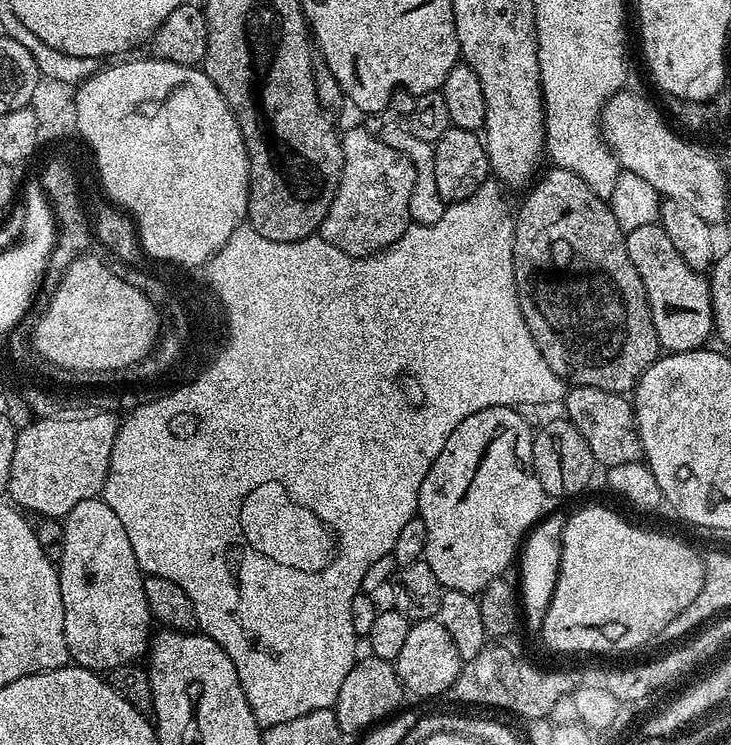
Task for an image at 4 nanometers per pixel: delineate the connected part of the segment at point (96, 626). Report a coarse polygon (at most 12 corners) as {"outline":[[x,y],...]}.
{"outline":[[104,499],[63,517],[69,657],[107,674],[149,651],[145,573]]}

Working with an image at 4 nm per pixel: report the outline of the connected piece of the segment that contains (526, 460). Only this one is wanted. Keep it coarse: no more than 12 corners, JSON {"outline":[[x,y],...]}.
{"outline":[[515,407],[462,422],[418,490],[422,560],[479,593],[545,515]]}

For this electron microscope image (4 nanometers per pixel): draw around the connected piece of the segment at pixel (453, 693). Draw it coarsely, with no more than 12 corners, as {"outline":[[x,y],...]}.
{"outline":[[516,638],[489,643],[446,693],[540,720],[581,687],[543,672]]}

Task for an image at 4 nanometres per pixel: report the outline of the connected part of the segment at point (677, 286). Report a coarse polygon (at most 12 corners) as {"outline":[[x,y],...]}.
{"outline":[[659,223],[626,250],[665,353],[705,347],[712,285]]}

